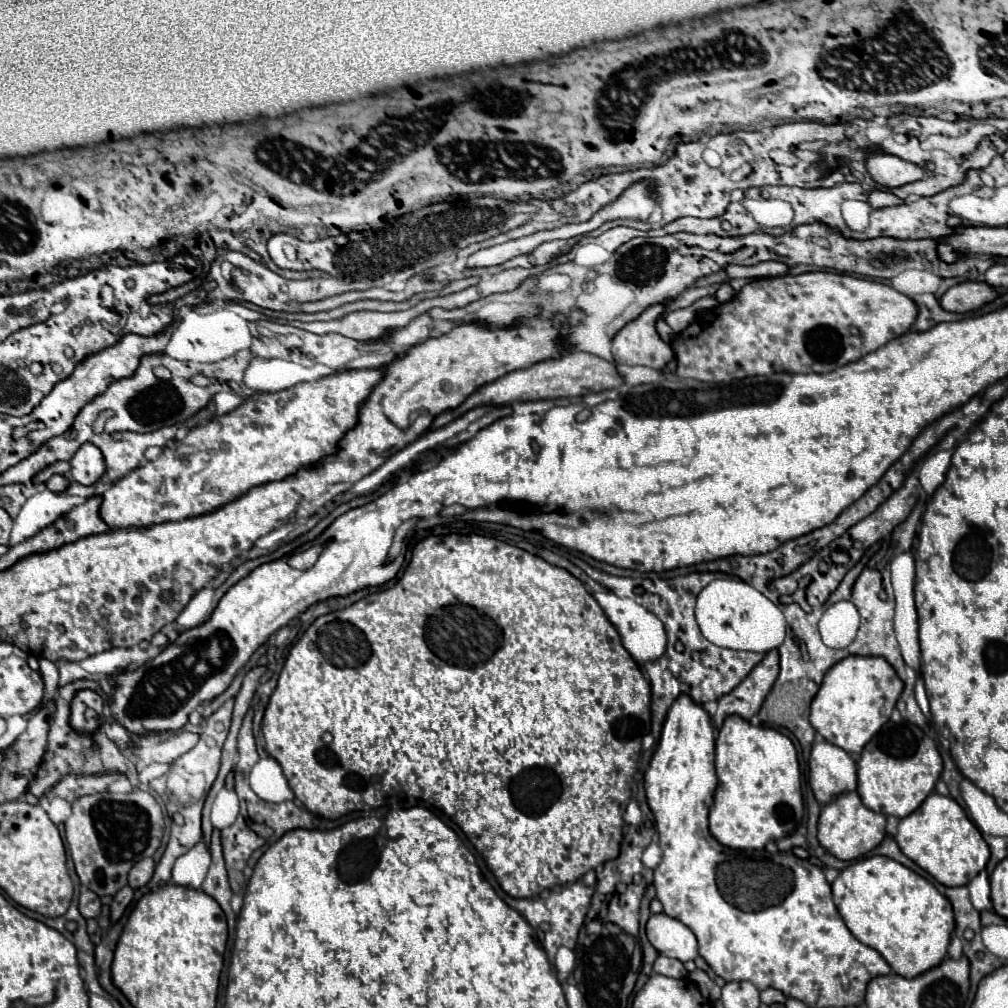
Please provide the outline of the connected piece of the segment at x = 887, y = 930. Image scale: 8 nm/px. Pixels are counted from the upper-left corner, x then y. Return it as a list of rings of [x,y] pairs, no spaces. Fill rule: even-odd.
[[[868,856],[852,862],[832,882],[834,904],[848,930],[866,946],[878,950],[892,970],[914,978],[946,958],[954,932],[952,904],[932,882],[886,856]]]

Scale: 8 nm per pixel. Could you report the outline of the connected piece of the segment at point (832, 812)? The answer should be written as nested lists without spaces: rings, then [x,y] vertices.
[[[846,792],[834,798],[830,804],[822,806],[818,822],[818,840],[820,844],[840,860],[856,860],[870,850],[874,850],[886,836],[886,818],[870,808],[866,808],[858,792]]]

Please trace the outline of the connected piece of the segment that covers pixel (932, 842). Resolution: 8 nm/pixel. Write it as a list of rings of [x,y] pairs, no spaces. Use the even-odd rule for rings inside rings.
[[[932,792],[918,810],[902,818],[898,824],[896,842],[912,862],[916,862],[944,886],[968,884],[980,870],[984,870],[990,858],[988,844],[964,808],[954,798],[942,796],[938,792]]]

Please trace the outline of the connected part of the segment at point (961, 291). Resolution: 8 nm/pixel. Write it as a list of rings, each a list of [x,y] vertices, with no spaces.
[[[982,280],[980,282],[962,282],[944,292],[944,296],[940,298],[940,306],[946,312],[964,314],[964,312],[978,310],[980,306],[994,300],[996,296],[998,296],[996,288],[988,286]]]

